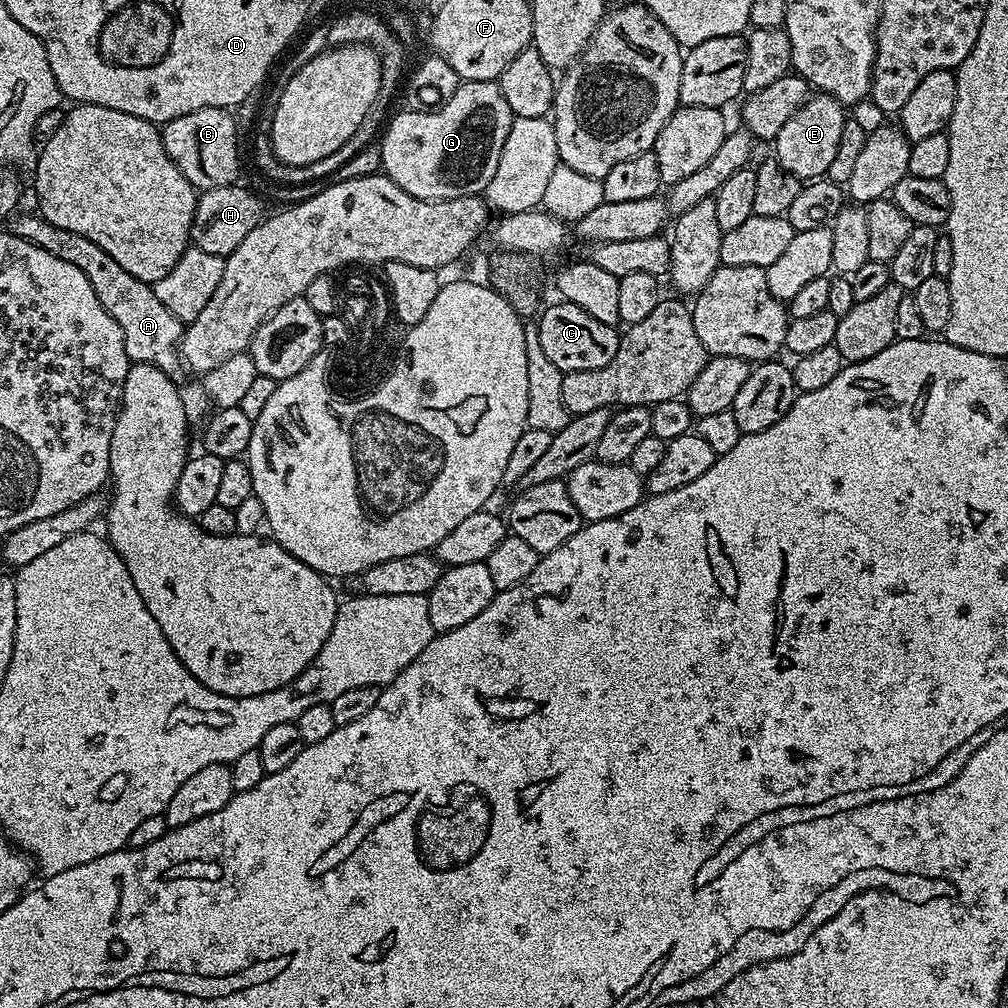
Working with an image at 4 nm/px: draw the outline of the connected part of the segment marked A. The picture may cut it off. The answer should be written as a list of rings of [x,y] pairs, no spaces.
[[[39,214],[19,216],[10,224],[15,236],[26,242],[34,242],[34,246],[42,246],[42,250],[50,250],[54,258],[62,258],[62,262],[78,266],[78,270],[90,278],[90,286],[94,286],[98,302],[102,302],[122,330],[129,361],[132,364],[158,366],[158,370],[168,376],[179,377],[182,369],[180,341],[185,325],[158,300],[153,285],[134,278],[134,274],[126,274],[126,270],[122,270],[122,266],[118,266],[118,262],[114,262],[114,258],[110,258],[102,246],[94,246],[90,238],[82,238],[82,234],[74,234],[74,230],[62,230],[62,226],[54,226]]]

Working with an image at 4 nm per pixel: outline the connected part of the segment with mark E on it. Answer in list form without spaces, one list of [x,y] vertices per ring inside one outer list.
[[[809,95],[806,103],[794,114],[794,118],[789,118],[786,126],[782,126],[782,131],[777,134],[774,159],[802,182],[823,177],[830,170],[830,162],[834,162],[838,142],[842,139],[842,126],[846,119],[844,112],[845,105],[839,104],[833,96]]]

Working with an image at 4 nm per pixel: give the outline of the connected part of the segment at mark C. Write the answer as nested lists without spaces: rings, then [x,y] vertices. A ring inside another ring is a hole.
[[[567,302],[555,303],[548,309],[545,307],[538,316],[542,354],[546,354],[546,358],[550,358],[562,373],[598,370],[598,366],[606,366],[606,362],[618,354],[621,333],[613,325],[590,318],[590,314],[578,306]]]

